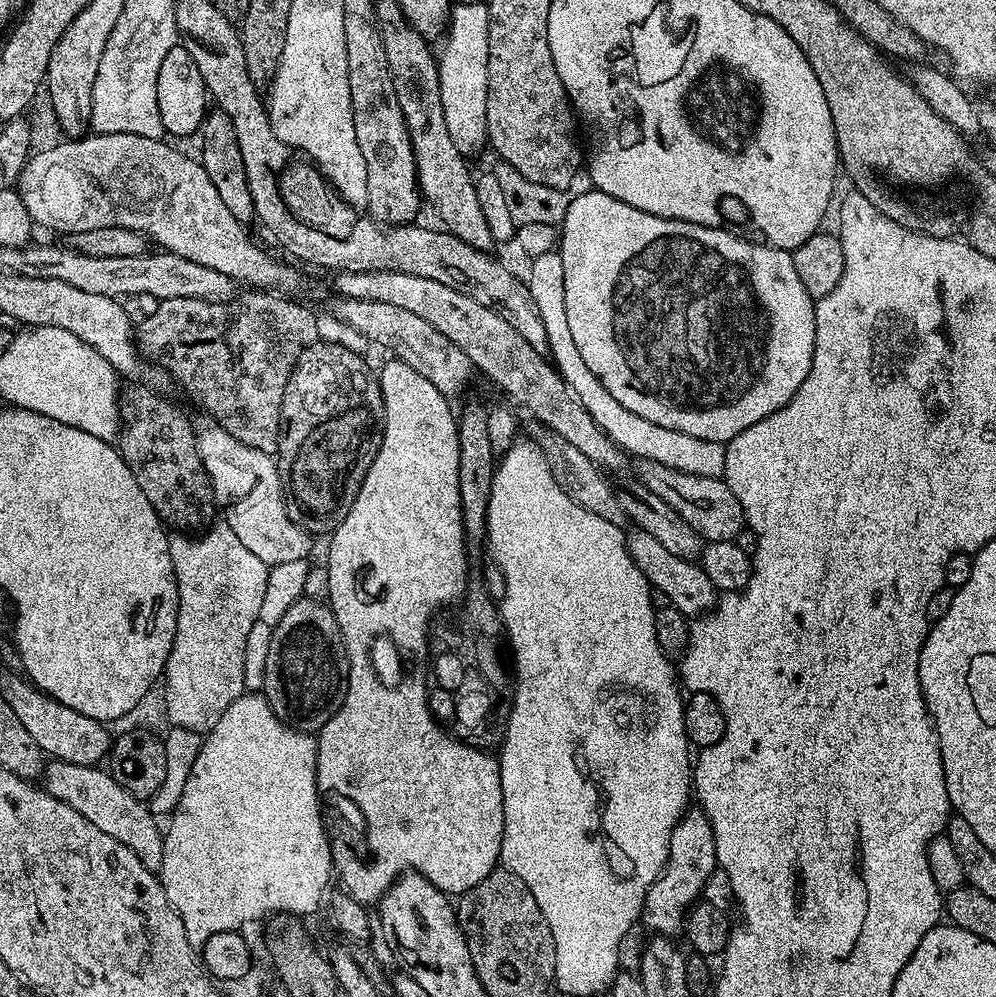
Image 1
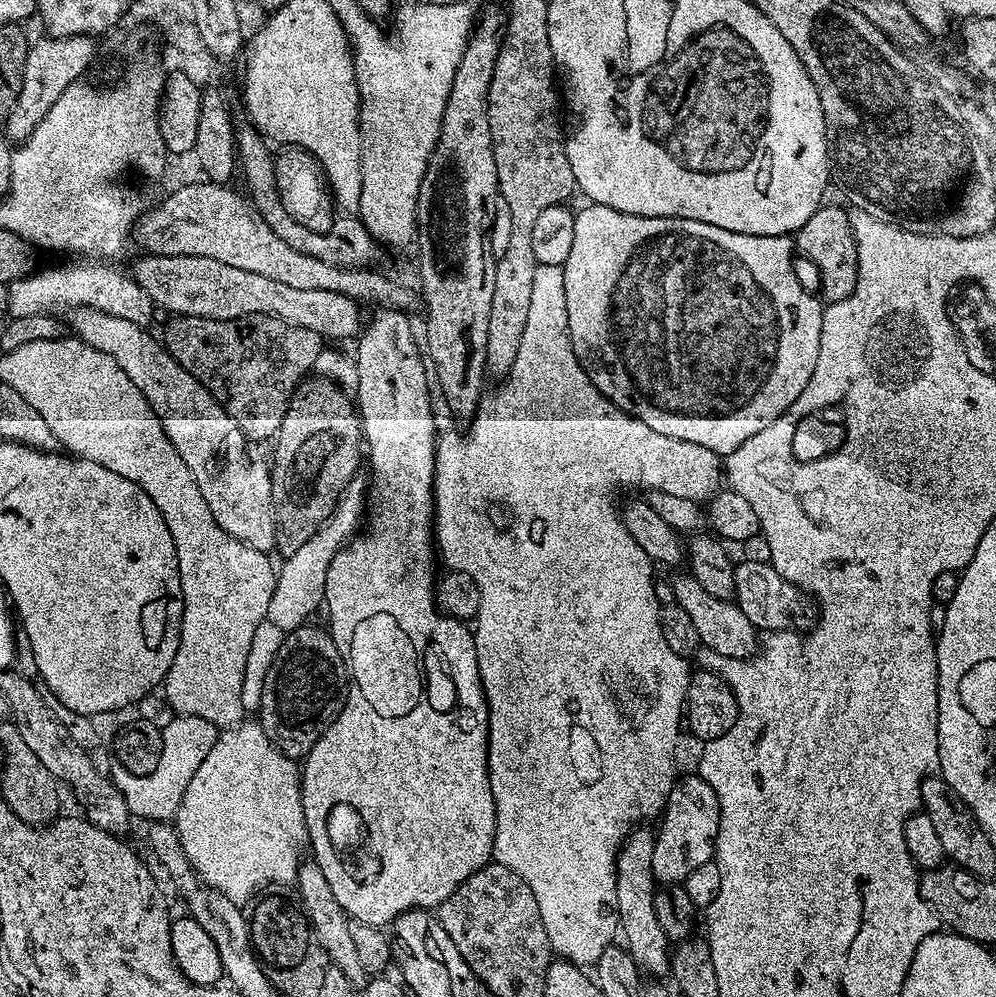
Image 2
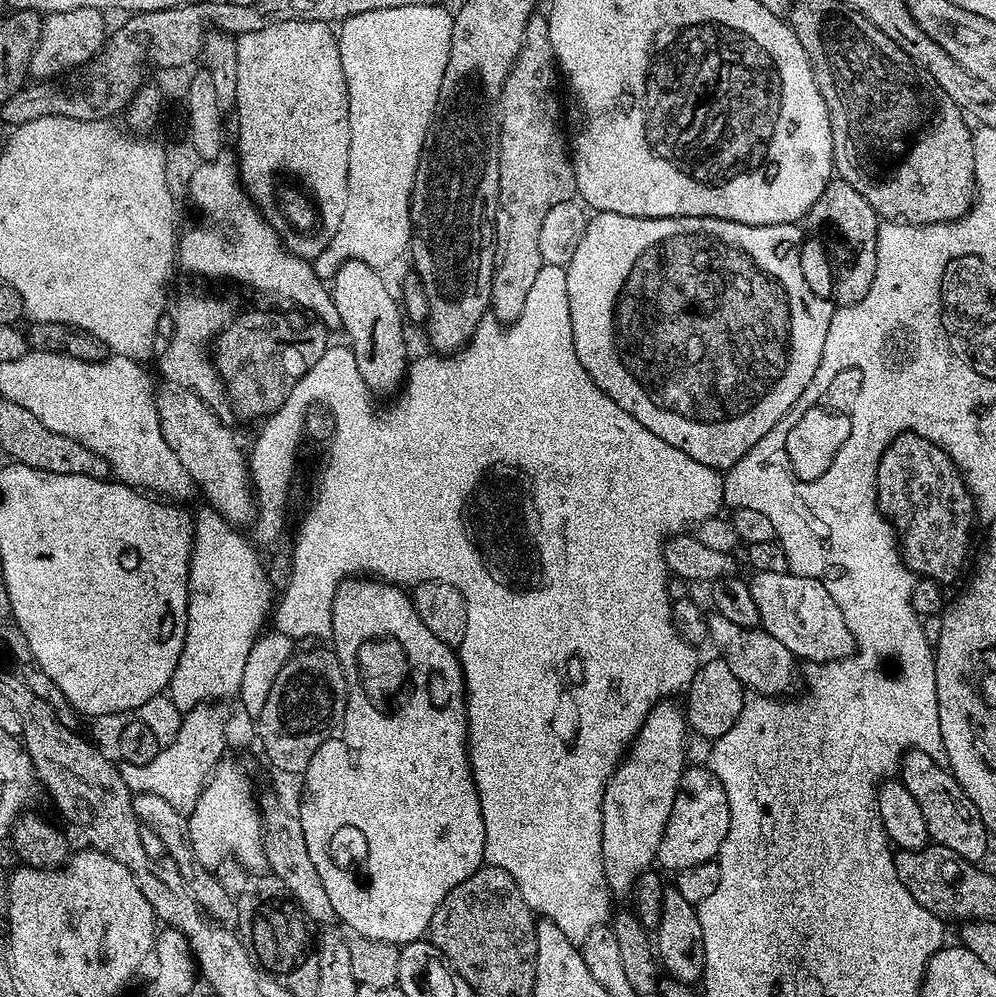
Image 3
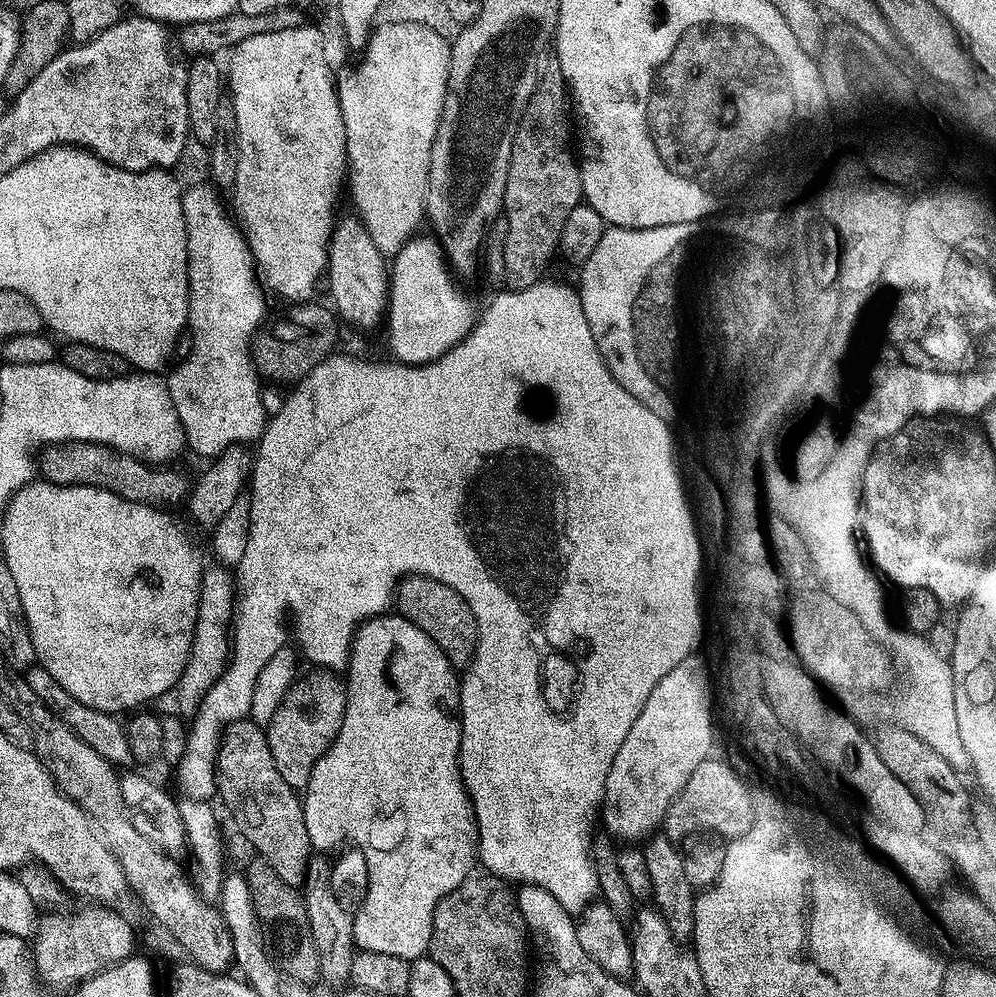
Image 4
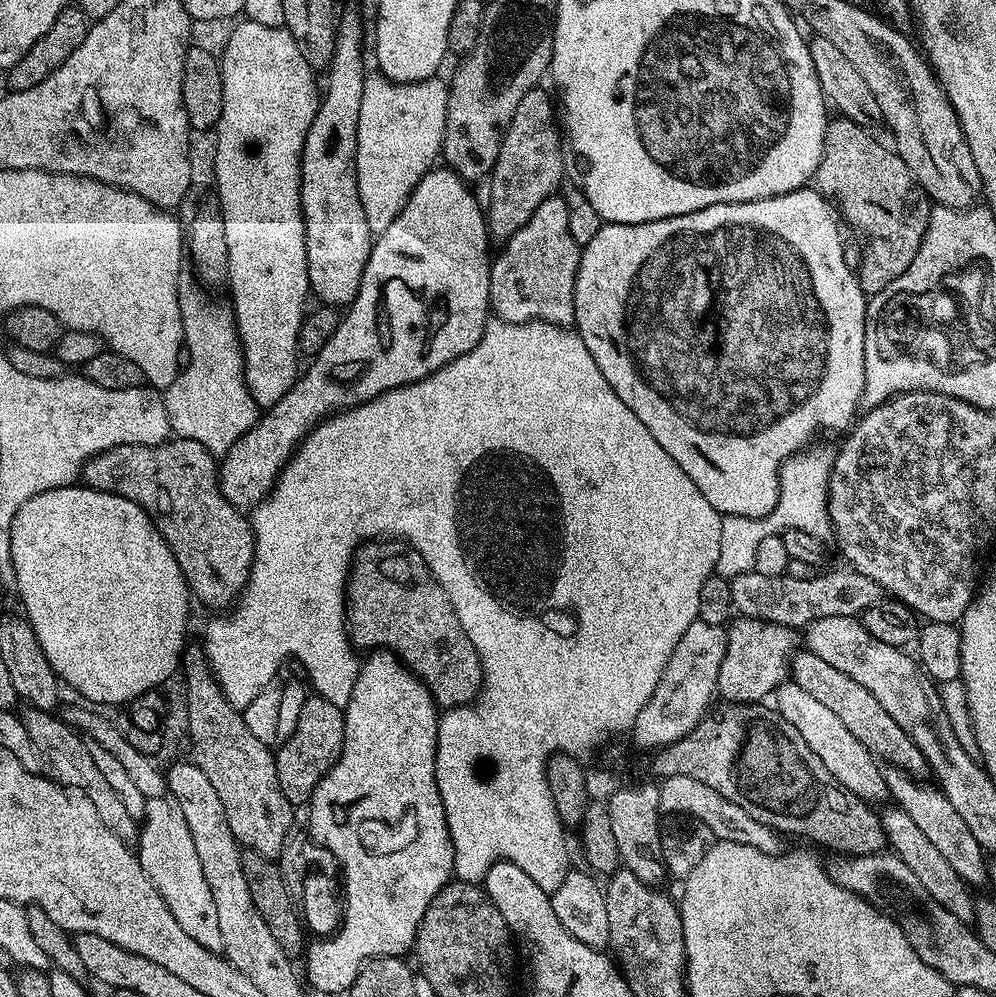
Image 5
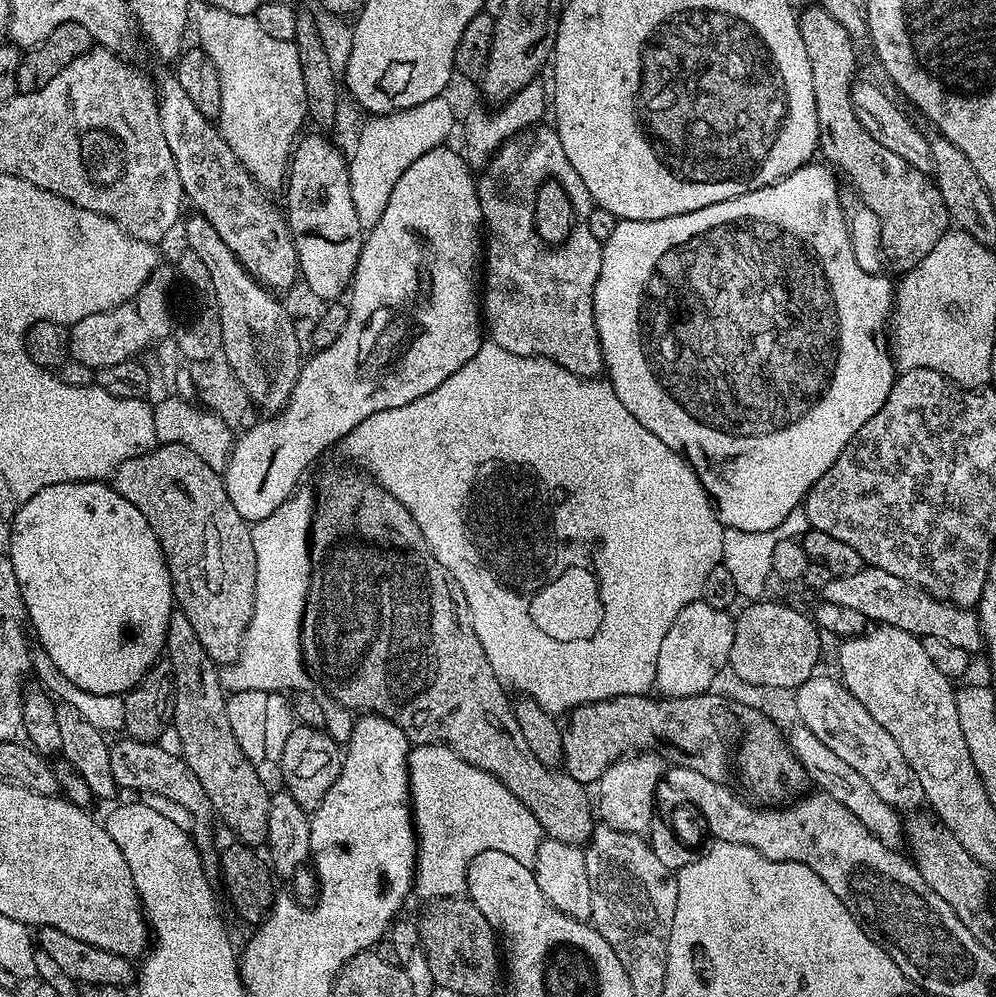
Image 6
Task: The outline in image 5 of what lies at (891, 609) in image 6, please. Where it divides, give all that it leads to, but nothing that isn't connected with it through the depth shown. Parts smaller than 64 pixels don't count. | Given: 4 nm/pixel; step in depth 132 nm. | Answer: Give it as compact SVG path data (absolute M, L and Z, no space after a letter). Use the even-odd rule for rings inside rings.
M847 566L841 568L830 572L821 571L814 579L790 578L787 574L778 577L762 576L762 580L758 580L756 594L756 600L760 602L756 604L764 606L768 600L768 610L754 612L764 614L764 620L797 630L807 627L818 618L859 617L882 599L882 589L878 582L866 578L866 574L858 574Z

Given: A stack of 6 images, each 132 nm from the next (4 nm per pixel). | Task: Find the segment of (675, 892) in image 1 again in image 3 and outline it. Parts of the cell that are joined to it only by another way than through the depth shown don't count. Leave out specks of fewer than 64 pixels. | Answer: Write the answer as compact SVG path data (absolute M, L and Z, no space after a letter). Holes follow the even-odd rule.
M707 766L685 767L656 859L672 874L715 861L730 830L730 806L722 782Z

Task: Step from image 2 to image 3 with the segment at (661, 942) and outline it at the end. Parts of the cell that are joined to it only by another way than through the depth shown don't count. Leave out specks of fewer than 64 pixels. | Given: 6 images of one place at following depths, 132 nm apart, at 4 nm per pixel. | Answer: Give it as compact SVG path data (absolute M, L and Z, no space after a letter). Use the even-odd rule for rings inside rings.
M661 702L650 710L644 719L643 726L632 739L632 743L616 771L608 779L608 785L602 798L602 870L608 883L609 893L613 897L624 896L633 891L641 876L649 871L651 864L657 863L658 846L662 842L662 834L666 830L666 822L670 818L670 810L674 806L676 791L680 788L680 779L686 767L684 761L684 735L690 729L686 723L686 712L676 702Z

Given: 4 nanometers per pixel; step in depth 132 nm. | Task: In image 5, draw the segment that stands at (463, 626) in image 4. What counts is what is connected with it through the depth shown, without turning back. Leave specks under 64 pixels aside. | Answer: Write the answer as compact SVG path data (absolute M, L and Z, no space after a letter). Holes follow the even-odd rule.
M377 538L361 543L356 549L356 554L352 558L352 566L348 570L348 582L344 594L344 618L346 621L346 631L349 640L357 649L363 650L391 650L400 657L403 663L407 664L421 682L432 691L432 697L436 699L437 705L441 709L447 710L455 708L458 704L467 704L476 699L483 683L484 671L480 665L478 654L474 650L474 642L470 642L470 638L466 634L466 630L462 630L462 622L458 622L458 618L454 614L454 606L450 602L450 598L446 594L446 590L442 590L442 586L432 576L432 571L426 566L426 562L422 558L422 554L418 554L418 550L414 550L411 544L399 538Z

